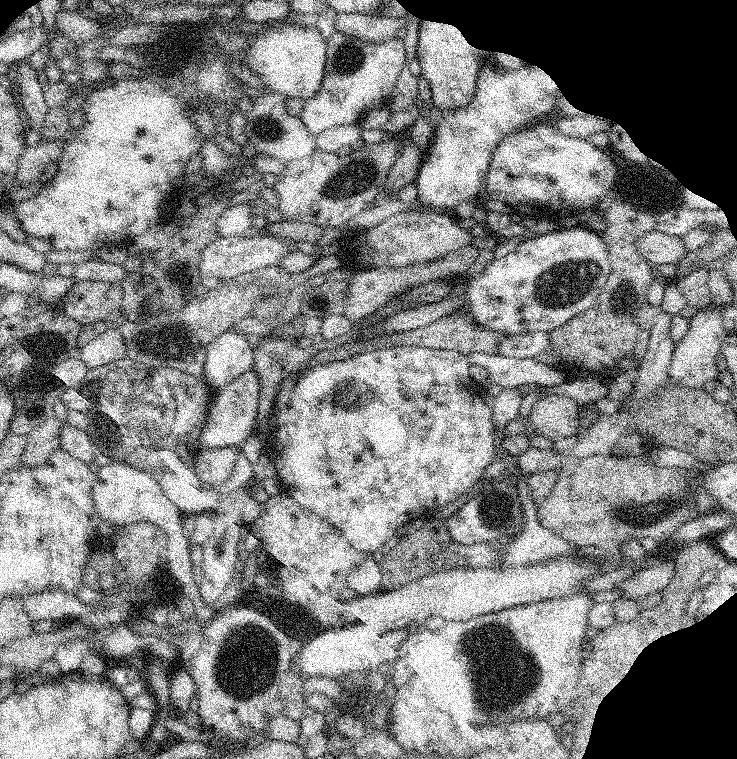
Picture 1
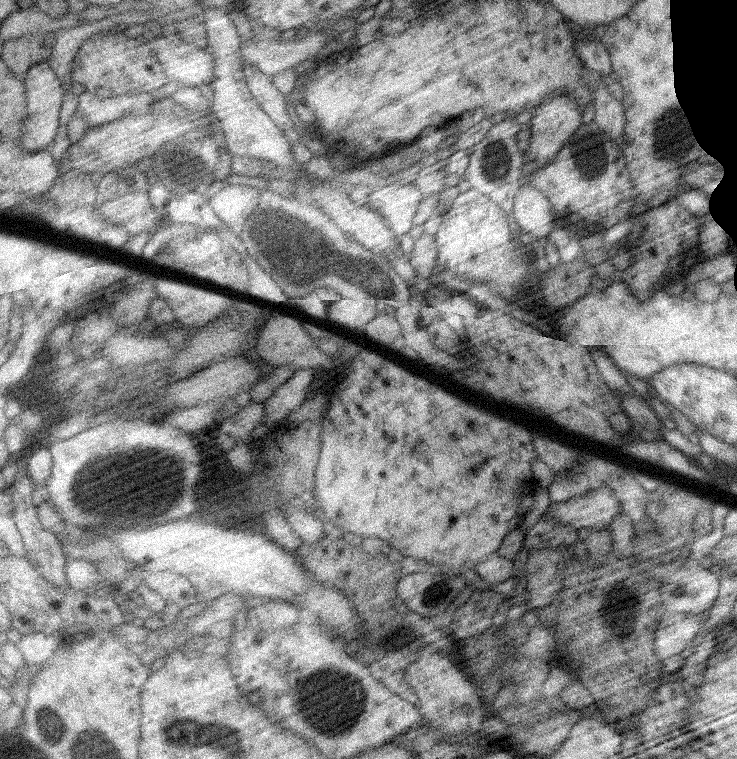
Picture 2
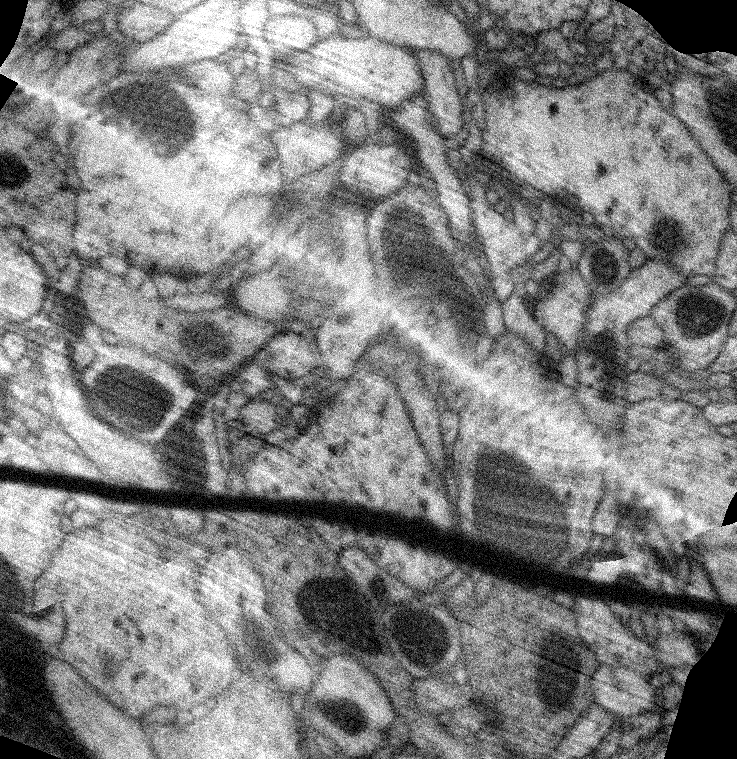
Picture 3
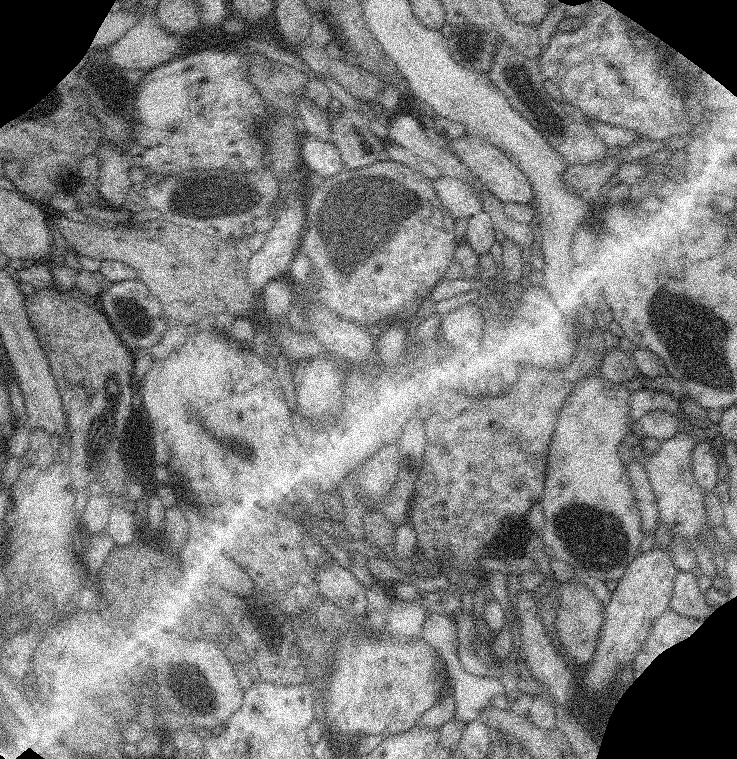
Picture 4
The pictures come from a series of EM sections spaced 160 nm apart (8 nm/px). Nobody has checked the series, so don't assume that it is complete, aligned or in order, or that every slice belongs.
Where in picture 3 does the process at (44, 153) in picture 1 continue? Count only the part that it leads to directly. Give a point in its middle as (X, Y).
(388, 12)

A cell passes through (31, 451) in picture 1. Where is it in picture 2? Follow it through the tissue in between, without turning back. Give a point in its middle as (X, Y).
(135, 212)

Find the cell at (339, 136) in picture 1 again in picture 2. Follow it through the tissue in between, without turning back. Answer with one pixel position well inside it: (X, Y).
(533, 212)

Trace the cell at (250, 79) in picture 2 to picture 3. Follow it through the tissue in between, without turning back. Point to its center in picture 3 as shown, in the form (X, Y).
(440, 87)

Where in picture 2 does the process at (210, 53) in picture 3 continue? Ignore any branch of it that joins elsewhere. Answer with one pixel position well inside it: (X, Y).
(47, 95)

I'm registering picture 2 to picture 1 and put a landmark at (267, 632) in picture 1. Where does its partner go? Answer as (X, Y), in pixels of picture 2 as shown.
(177, 484)

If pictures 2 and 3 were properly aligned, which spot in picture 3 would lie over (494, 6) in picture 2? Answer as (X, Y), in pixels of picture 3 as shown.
(637, 114)

